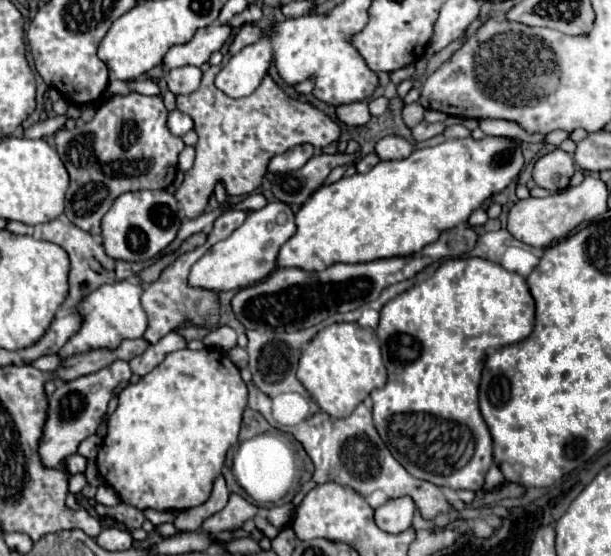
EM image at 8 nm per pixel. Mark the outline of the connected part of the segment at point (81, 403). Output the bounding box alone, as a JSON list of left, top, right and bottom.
[39,360,131,468]

